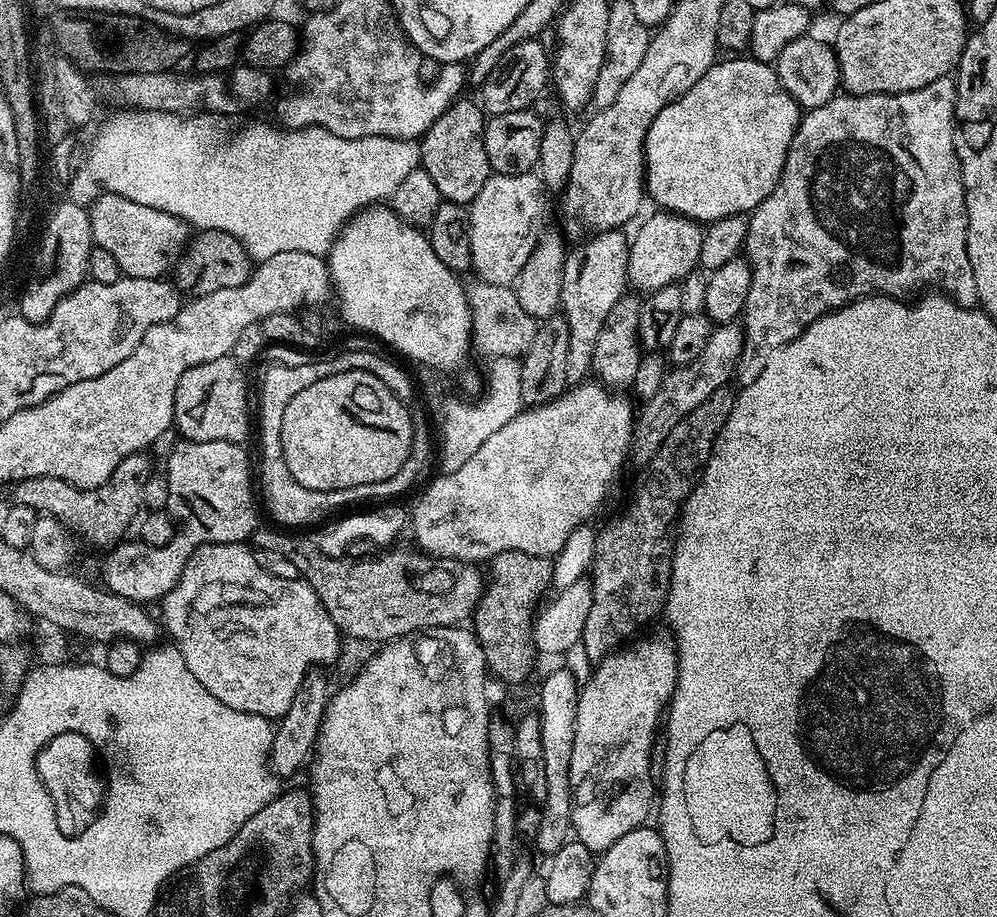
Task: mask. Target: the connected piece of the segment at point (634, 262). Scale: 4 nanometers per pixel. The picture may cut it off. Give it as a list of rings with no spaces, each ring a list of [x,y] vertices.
[[[656,210],[653,213],[635,225],[636,233],[631,233],[628,246],[628,282],[633,289],[637,288],[637,293],[646,292],[642,294],[663,293],[660,292],[663,288],[679,285],[696,270],[704,234],[704,228],[697,221],[679,216],[677,212]]]

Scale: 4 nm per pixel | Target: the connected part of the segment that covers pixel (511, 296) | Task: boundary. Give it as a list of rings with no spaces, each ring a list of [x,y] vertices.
[[[474,280],[474,283],[469,283],[465,287],[465,292],[471,308],[473,347],[493,359],[523,357],[534,342],[534,334],[539,328],[539,323],[522,308],[515,289],[507,284]]]

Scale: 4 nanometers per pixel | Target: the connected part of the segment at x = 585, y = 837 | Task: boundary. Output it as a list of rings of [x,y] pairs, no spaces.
[[[671,635],[648,636],[645,640],[631,641],[632,648],[623,647],[609,653],[605,660],[599,661],[588,681],[583,681],[578,698],[578,718],[574,722],[574,750],[570,754],[570,786],[572,787],[572,827],[571,835],[579,840],[582,846],[586,846],[593,854],[606,851],[618,838],[630,834],[630,830],[641,827],[648,816],[648,811],[654,808],[654,792],[652,796],[652,739],[656,736],[656,727],[661,727],[662,713],[672,703],[672,695],[676,689],[678,678],[678,657],[676,657],[676,642]]]

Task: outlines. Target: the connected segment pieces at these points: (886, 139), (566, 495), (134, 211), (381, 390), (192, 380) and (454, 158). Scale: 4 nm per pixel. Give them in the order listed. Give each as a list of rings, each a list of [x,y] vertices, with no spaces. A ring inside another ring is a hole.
[[[951,75],[938,78],[934,82],[930,82],[930,86],[922,86],[918,90],[910,90],[909,92],[900,92],[899,94],[866,94],[865,96],[849,96],[847,94],[837,94],[832,100],[826,102],[825,105],[807,110],[801,115],[800,124],[796,127],[796,133],[792,139],[790,150],[786,154],[786,162],[784,169],[780,175],[779,182],[774,186],[774,190],[770,190],[770,194],[762,203],[753,208],[747,217],[748,233],[745,236],[743,255],[748,261],[748,265],[752,267],[752,281],[750,282],[750,294],[746,294],[746,306],[742,313],[742,327],[744,330],[744,349],[740,355],[740,363],[736,365],[734,380],[740,388],[750,386],[750,382],[758,379],[758,374],[762,374],[762,366],[766,366],[766,358],[774,350],[778,350],[782,346],[786,346],[794,338],[798,338],[804,333],[804,329],[817,320],[818,317],[824,316],[827,312],[834,312],[838,308],[843,308],[845,304],[851,304],[854,300],[859,300],[865,296],[879,294],[882,296],[895,296],[897,298],[907,297],[907,292],[912,292],[915,288],[928,288],[931,284],[937,284],[937,289],[943,290],[947,295],[951,296],[957,304],[961,304],[963,308],[974,308],[978,304],[978,282],[974,282],[974,270],[970,266],[970,258],[968,257],[968,215],[966,214],[966,202],[964,201],[964,183],[962,182],[962,174],[960,173],[960,160],[956,157],[956,81]]]
[[[576,382],[571,385],[561,396],[558,396],[546,402],[535,406],[528,406],[521,410],[502,430],[494,430],[482,446],[478,446],[478,451],[471,456],[463,466],[458,466],[458,470],[445,472],[437,475],[437,480],[425,490],[420,496],[420,501],[416,504],[416,513],[410,516],[410,533],[416,541],[415,547],[421,552],[428,552],[432,556],[441,556],[451,560],[463,560],[466,564],[475,562],[491,561],[492,557],[509,552],[510,550],[522,550],[526,554],[535,556],[555,557],[557,552],[562,550],[568,535],[578,527],[587,525],[588,520],[600,508],[600,503],[608,496],[608,491],[612,488],[612,483],[620,476],[620,467],[624,460],[629,459],[630,449],[632,447],[632,429],[634,427],[634,408],[632,412],[633,401],[624,396],[619,396],[619,391],[609,390],[603,383],[586,384],[588,382]]]
[[[100,194],[90,204],[88,217],[93,245],[108,251],[118,262],[121,273],[130,278],[159,280],[167,277],[190,239],[190,225],[185,220],[121,196]]]
[[[357,368],[348,373],[338,373],[322,378],[318,382],[314,382],[314,386],[306,386],[306,390],[301,390],[299,394],[294,394],[294,398],[290,398],[290,406],[286,406],[286,414],[282,414],[282,454],[286,458],[286,466],[290,470],[294,482],[298,482],[310,490],[322,490],[323,492],[346,490],[350,486],[366,486],[367,484],[386,482],[386,478],[394,478],[394,474],[398,474],[398,470],[402,470],[402,462],[406,462],[406,458],[410,454],[412,435],[411,414],[408,413],[407,403],[396,397],[382,381],[375,377],[374,373],[363,372]]]
[[[231,354],[186,370],[182,378],[178,378],[178,386],[174,390],[172,418],[175,431],[180,431],[183,439],[194,442],[234,442],[243,445],[248,436],[248,380],[244,372],[245,369]]]
[[[464,99],[452,101],[452,105],[424,133],[419,146],[421,165],[426,174],[434,178],[434,186],[438,186],[441,197],[449,204],[468,206],[478,190],[482,190],[488,177],[493,175],[493,170],[486,158],[484,145],[486,113],[475,99]]]

